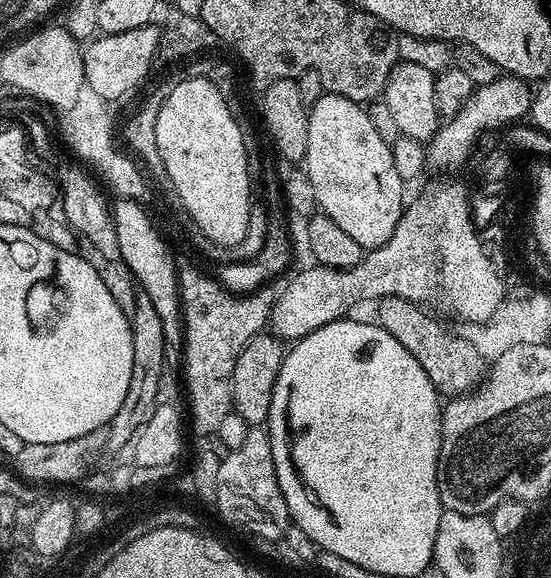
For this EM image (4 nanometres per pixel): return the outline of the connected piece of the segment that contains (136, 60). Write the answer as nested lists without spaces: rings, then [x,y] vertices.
[[[155,24],[141,28],[129,28],[129,32],[103,34],[83,50],[83,81],[86,89],[107,102],[123,98],[134,86],[143,82],[143,77],[151,70],[160,53],[161,30]]]

